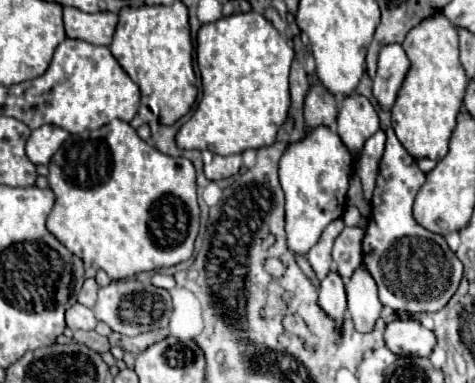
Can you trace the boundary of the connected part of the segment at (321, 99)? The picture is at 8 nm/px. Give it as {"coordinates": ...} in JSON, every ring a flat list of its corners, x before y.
{"coordinates":[[322,84,312,86,304,102,304,122,308,126,308,132,312,132,318,126,334,128,336,116,338,116,336,98]]}

